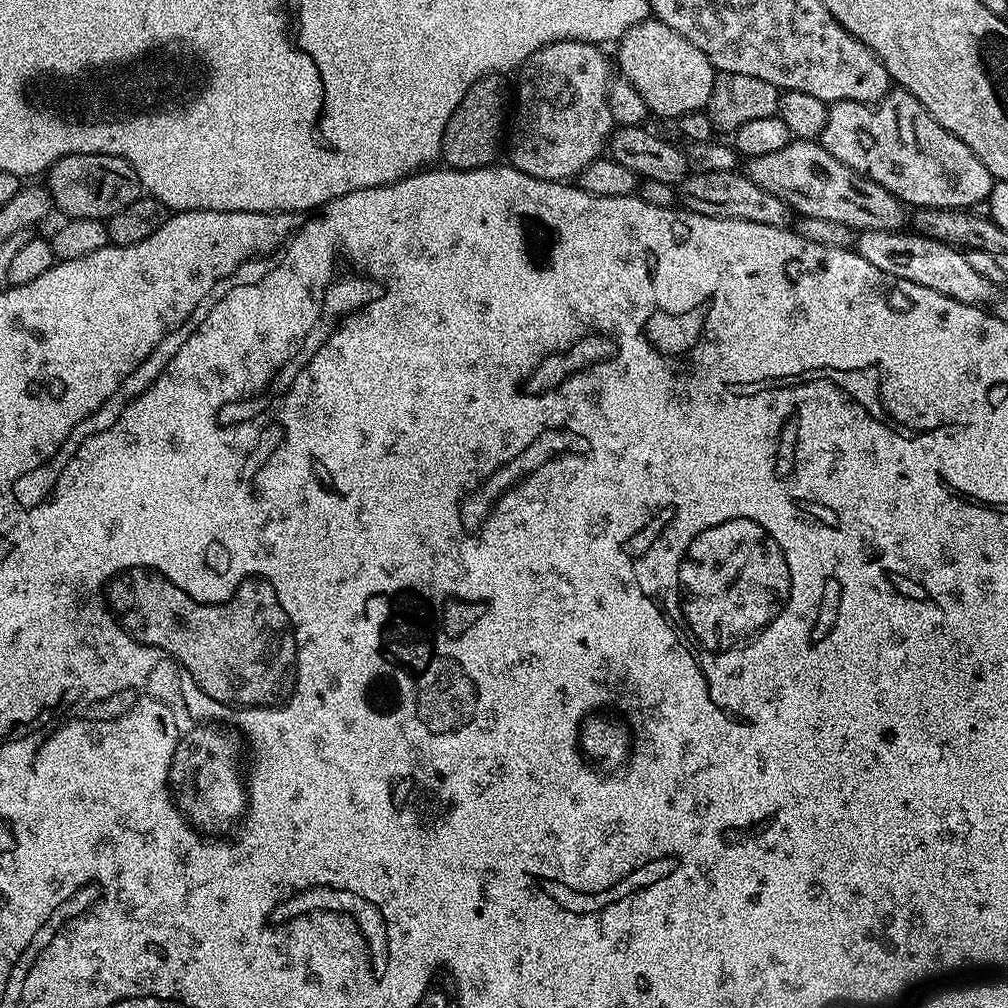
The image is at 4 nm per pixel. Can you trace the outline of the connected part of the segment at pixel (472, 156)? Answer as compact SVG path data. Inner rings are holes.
M488 73L474 82L462 98L457 110L451 115L443 134L441 159L453 171L480 169L493 165L497 160L496 154L502 148L512 98L510 84L499 73Z

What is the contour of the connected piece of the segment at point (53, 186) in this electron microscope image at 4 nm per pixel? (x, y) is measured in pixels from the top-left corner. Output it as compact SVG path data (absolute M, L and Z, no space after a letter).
M70 154L54 162L46 173L46 187L52 195L52 202L57 213L65 212L68 218L94 218L108 221L111 216L118 214L118 210L126 210L130 202L140 199L142 189L138 174L134 174L132 167L122 158L107 156L106 154Z

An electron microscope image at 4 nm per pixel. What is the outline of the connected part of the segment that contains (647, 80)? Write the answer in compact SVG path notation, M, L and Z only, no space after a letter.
M649 18L631 28L619 40L619 48L619 71L645 100L649 113L679 118L707 109L718 73L694 42L670 30L661 20Z

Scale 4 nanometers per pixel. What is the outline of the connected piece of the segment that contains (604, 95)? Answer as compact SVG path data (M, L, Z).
M559 40L535 52L522 65L518 72L520 85L517 88L515 85L514 88L516 121L511 121L510 135L506 140L506 152L508 148L508 156L512 159L509 160L511 167L539 180L568 182L579 177L581 170L590 166L590 162L605 155L614 131L608 101L609 83L613 79L614 68L612 72L604 52L603 47L581 40Z

